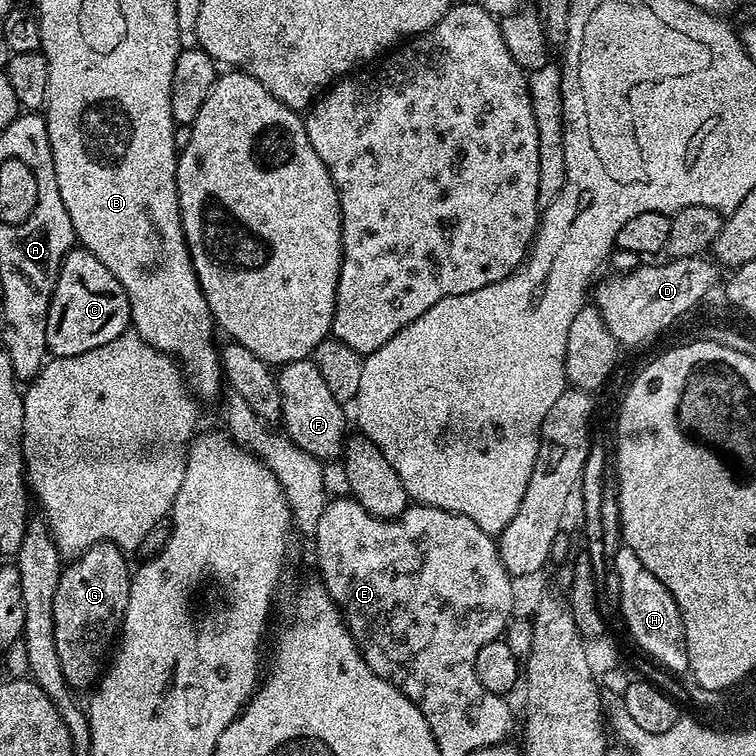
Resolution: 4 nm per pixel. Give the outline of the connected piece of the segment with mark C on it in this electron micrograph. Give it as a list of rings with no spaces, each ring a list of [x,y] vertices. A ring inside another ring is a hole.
[[[73,246],[66,254],[50,298],[50,310],[46,318],[46,342],[53,357],[86,354],[86,350],[98,350],[106,342],[114,342],[129,331],[132,311],[122,282],[98,262],[90,250]]]

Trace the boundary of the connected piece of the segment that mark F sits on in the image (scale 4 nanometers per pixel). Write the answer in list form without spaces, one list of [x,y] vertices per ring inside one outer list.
[[[312,359],[292,360],[275,373],[277,388],[283,404],[281,406],[282,428],[289,439],[316,460],[327,462],[331,456],[339,457],[346,443],[344,427],[348,420],[344,417],[345,405],[340,404],[330,394],[330,389],[322,378],[322,373]]]

